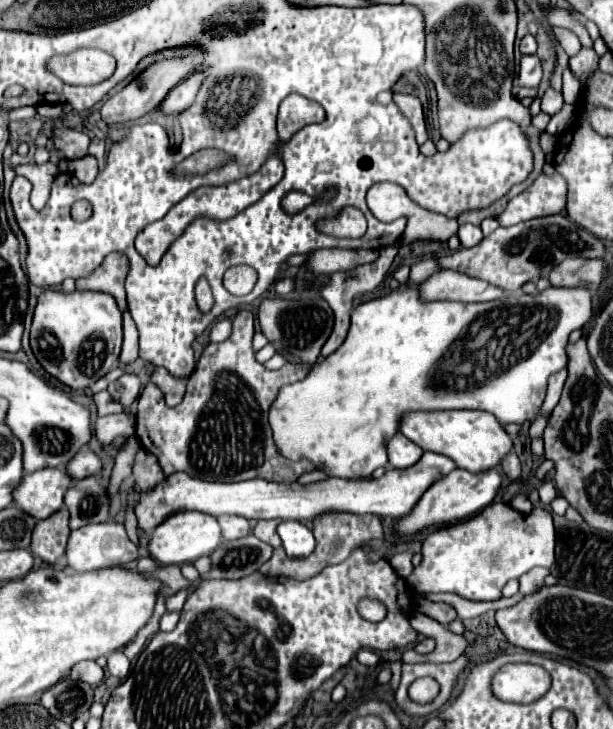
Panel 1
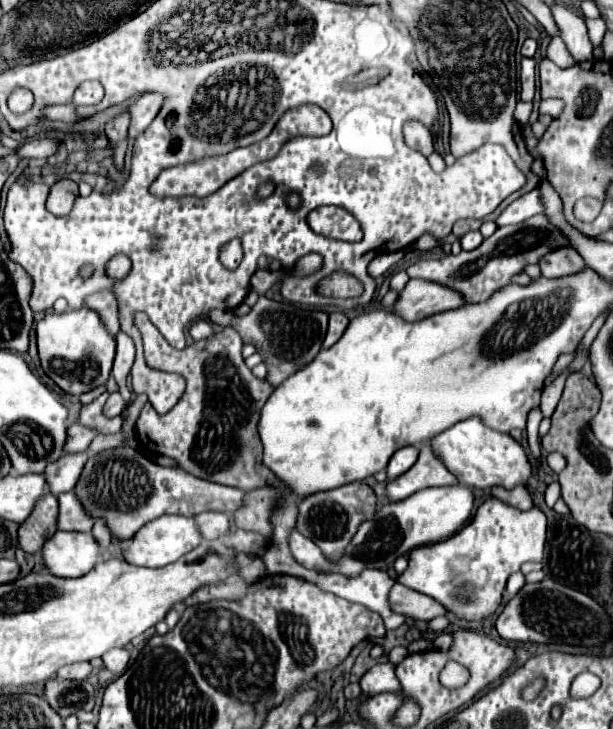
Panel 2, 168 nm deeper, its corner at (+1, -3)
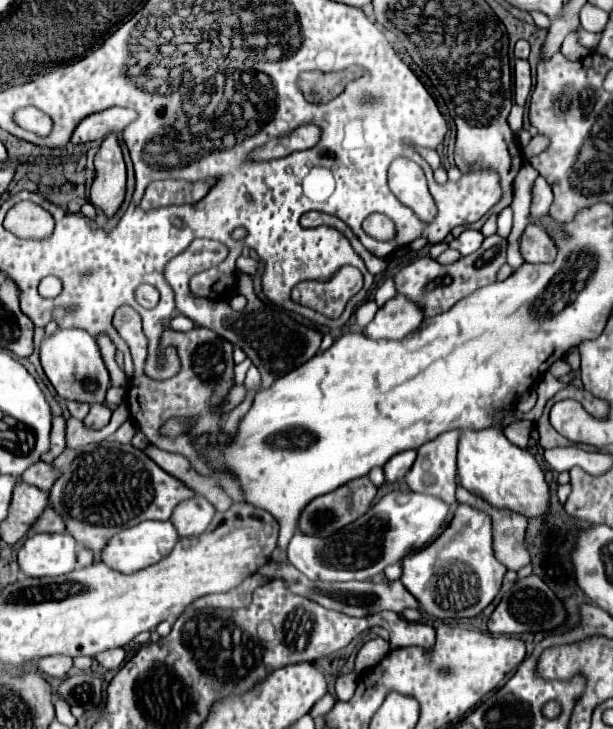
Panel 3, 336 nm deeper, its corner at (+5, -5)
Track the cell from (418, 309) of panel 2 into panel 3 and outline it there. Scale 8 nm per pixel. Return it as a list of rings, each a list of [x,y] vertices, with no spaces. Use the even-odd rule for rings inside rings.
[[[393,297],[375,315],[375,319],[363,329],[371,339],[403,339],[407,333],[415,331],[425,313],[423,307],[407,297]]]

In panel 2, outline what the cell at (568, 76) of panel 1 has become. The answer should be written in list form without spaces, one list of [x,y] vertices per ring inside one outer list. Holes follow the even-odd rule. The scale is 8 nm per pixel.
[[[553,35],[553,37],[551,37],[551,43],[549,43],[549,47],[547,47],[547,57],[549,57],[553,63],[557,63],[559,67],[571,67],[571,65],[575,63],[575,61],[571,59],[571,53],[567,51],[563,39],[561,39],[559,35]]]

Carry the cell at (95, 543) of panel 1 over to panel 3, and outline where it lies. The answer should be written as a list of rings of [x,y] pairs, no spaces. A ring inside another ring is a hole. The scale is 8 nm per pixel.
[[[37,533],[19,549],[19,567],[29,577],[65,575],[77,567],[77,541],[69,533]]]

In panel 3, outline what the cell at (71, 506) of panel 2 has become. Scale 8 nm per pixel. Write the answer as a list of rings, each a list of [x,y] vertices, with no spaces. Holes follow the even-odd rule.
[[[47,507],[43,517],[39,517],[39,525],[35,527],[35,533],[65,533],[65,523],[53,507]]]

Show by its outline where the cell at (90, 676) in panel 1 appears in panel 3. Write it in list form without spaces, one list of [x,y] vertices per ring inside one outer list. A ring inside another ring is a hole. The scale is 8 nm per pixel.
[[[55,655],[55,657],[47,657],[43,661],[39,661],[39,671],[47,673],[49,677],[65,677],[69,671],[73,669],[73,659],[71,657],[63,657],[63,655]]]

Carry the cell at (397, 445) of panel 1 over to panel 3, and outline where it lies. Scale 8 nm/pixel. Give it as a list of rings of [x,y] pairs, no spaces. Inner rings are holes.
[[[403,451],[403,453],[397,453],[395,457],[391,457],[383,471],[385,471],[385,479],[389,483],[395,483],[395,481],[401,481],[405,477],[405,473],[411,469],[413,461],[415,461],[415,451]]]

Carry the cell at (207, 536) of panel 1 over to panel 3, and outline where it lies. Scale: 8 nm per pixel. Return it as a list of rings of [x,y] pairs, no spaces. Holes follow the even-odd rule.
[[[141,521],[139,525],[131,529],[123,529],[115,537],[111,537],[107,547],[103,549],[103,563],[123,573],[141,571],[149,565],[159,563],[163,557],[167,557],[177,545],[177,541],[179,541],[179,533],[171,521]]]

